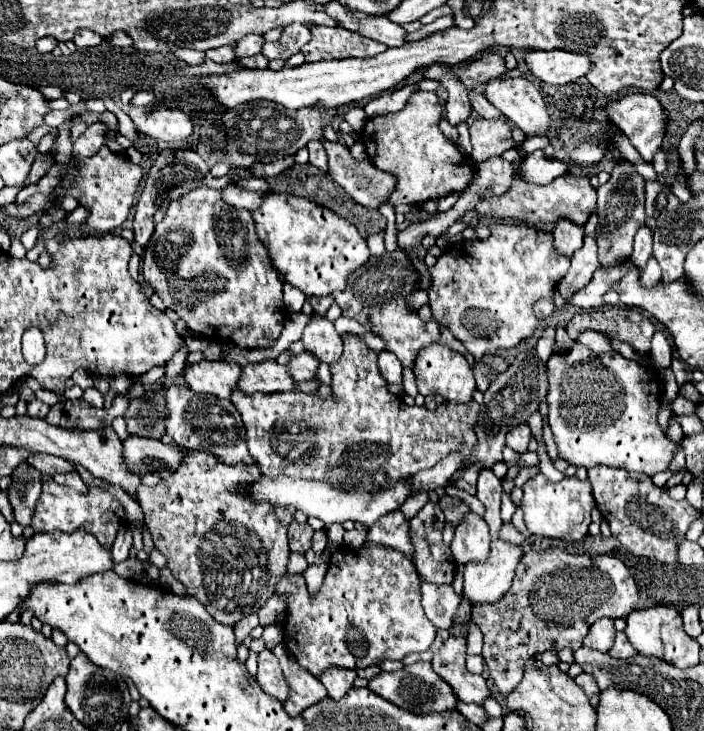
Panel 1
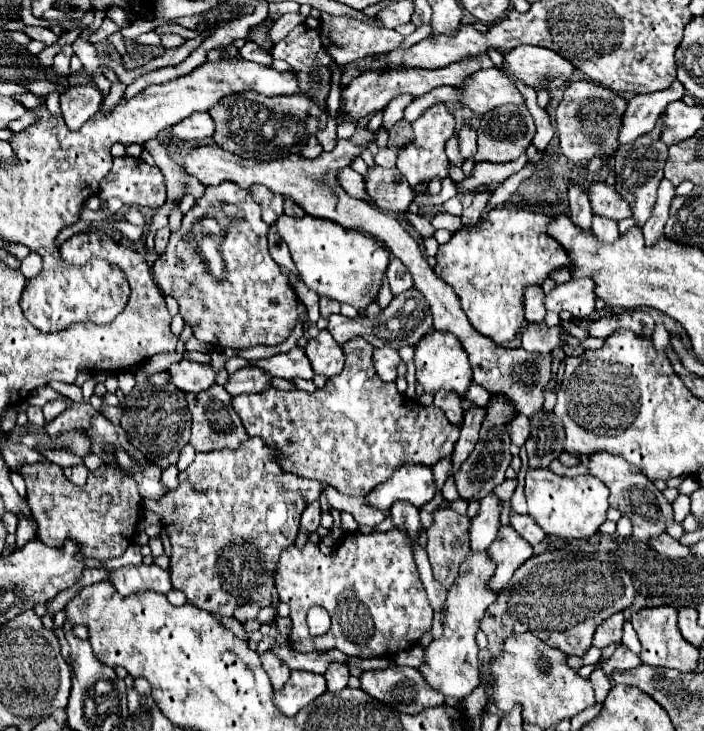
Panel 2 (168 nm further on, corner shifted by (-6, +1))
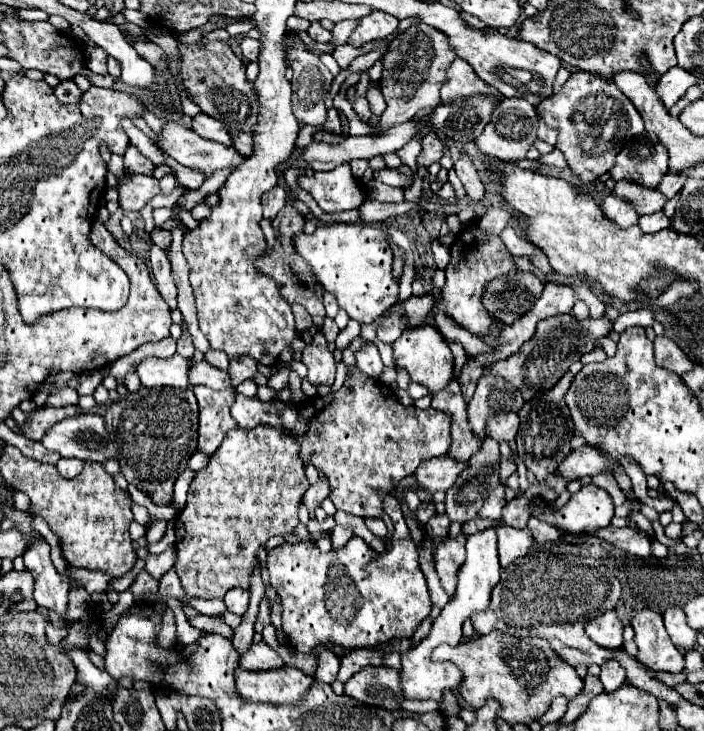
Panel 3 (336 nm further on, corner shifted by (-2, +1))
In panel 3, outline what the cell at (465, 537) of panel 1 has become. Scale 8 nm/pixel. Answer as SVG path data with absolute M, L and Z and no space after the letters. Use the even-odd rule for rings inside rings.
M498 486L498 488L494 488L494 490L488 494L488 498L486 498L486 502L484 502L484 506L482 506L482 510L480 510L480 514L478 514L478 516L480 516L480 518L498 520L498 518L500 518L500 514L502 514L504 504L506 504L504 486Z

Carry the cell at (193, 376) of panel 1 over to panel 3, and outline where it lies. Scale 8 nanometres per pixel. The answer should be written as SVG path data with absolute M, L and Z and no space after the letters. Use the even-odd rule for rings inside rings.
M178 354L170 358L144 358L136 368L136 374L146 388L188 388L190 360Z

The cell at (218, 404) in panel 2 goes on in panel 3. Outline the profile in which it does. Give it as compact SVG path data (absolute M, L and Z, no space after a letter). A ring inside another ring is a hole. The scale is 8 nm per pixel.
M198 386L194 388L194 394L200 404L198 450L206 456L212 456L226 432L238 426L236 420L230 416L230 406L236 398L236 390L228 388L222 392L214 392L206 386Z

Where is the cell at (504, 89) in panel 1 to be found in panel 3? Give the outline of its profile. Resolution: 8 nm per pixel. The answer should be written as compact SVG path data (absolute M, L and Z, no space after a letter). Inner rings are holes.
M456 58L450 68L446 70L446 82L442 84L442 102L450 104L456 98L464 98L464 96L472 96L476 92L490 92L494 96L500 96L498 90L494 90L492 86L484 84L474 70L470 68L470 64L466 60Z

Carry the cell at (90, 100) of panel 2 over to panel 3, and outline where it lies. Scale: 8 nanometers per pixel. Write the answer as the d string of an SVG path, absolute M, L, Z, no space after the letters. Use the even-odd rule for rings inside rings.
M62 80L56 88L54 88L54 94L56 98L62 102L62 104L72 104L72 102L78 102L82 92L78 90L78 86L72 82L72 80Z

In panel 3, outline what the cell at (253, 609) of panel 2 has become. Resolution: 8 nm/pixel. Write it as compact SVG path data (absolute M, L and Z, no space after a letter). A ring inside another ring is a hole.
M234 588L234 590L230 590L230 592L224 596L224 604L226 604L226 608L228 608L230 612L242 616L242 614L246 612L246 608L248 608L248 598L250 598L248 590L244 590L244 588Z

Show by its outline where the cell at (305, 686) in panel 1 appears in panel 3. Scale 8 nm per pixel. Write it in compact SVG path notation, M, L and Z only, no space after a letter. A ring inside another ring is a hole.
M284 666L280 670L236 672L238 696L250 702L272 702L272 704L296 704L306 690L312 686L312 676L306 676L298 668Z

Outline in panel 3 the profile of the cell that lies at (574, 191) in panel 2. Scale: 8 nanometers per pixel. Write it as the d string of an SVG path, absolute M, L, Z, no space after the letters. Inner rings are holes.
M576 70L560 88L560 92L542 100L536 114L548 128L558 130L556 148L566 156L568 166L582 182L592 182L600 174L610 172L618 148L636 134L644 132L644 122L634 104L610 82L600 76Z

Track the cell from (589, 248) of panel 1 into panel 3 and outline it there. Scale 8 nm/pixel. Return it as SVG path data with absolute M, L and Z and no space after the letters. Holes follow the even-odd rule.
M608 194L602 202L602 210L604 214L616 222L620 228L626 228L626 226L632 226L632 224L638 224L638 218L640 214L634 210L634 206L626 200L618 200L616 196Z

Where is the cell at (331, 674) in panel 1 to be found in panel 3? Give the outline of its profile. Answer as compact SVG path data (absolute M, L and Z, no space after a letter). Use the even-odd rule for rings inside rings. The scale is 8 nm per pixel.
M324 650L318 656L318 668L316 668L314 678L320 680L320 682L326 682L326 684L332 684L336 680L338 670L340 670L340 658L336 654Z

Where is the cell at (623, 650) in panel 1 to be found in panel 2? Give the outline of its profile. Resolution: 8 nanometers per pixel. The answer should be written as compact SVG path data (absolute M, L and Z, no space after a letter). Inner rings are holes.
M620 644L614 652L614 656L610 660L606 660L602 664L602 670L606 672L606 676L610 676L614 670L632 670L632 668L638 668L642 664L640 656L634 654L632 650L628 650L624 644Z

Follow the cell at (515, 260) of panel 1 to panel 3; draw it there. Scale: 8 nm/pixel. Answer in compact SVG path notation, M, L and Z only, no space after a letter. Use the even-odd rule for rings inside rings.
M488 208L488 212L472 222L468 230L464 230L454 246L450 248L452 258L446 268L446 286L442 290L440 302L446 306L448 314L466 330L478 336L486 336L494 324L494 318L484 310L482 306L482 292L484 286L494 280L496 276L510 274L516 270L512 262L512 254L506 250L506 246L500 240L500 232L508 226L512 220L512 214L506 212L504 208Z

